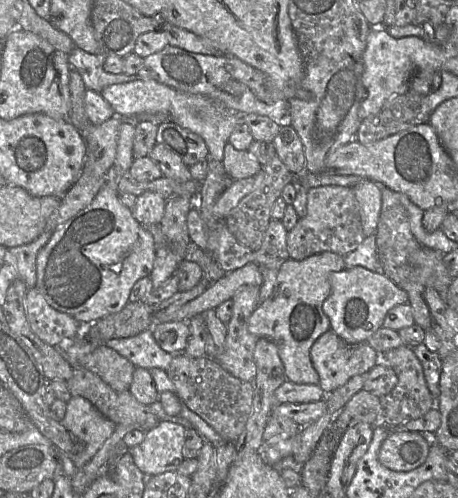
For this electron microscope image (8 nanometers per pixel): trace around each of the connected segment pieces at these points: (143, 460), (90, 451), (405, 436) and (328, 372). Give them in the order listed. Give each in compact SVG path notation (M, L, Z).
M160 421L156 427L145 432L145 437L141 444L130 448L129 453L133 457L136 466L144 475L155 476L165 472L177 471L184 460L185 431L186 428L180 424Z
M71 396L61 423L76 442L73 463L77 470L97 453L117 426L81 396Z
M390 432L379 451L380 463L393 471L407 472L427 459L430 445L421 432Z
M332 330L322 334L314 342L310 349L310 357L313 367L319 375L319 386L326 394L341 387L350 378L368 373L381 360L381 355L367 341L350 344Z

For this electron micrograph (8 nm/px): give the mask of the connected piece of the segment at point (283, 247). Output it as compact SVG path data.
M271 219L261 247L254 251L254 261L259 267L278 270L290 259L287 250L288 231L282 221Z

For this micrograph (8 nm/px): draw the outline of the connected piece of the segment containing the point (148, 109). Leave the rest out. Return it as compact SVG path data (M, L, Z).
M137 77L129 82L108 86L100 94L111 105L115 116L119 116L121 119L138 118L142 115L164 115L164 119L168 118L182 128L188 129L202 137L209 149L208 159L221 162L224 157L225 145L229 142L231 133L239 123L244 123L242 122L243 114L237 113L236 110L229 110L229 108L206 96L183 93L155 80L143 77Z

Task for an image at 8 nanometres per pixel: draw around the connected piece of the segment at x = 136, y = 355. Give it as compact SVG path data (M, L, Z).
M152 328L128 338L117 338L105 341L105 345L127 358L135 368L159 368L166 370L173 354L164 351L156 342Z

